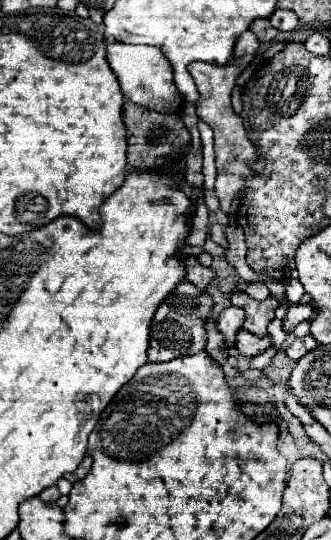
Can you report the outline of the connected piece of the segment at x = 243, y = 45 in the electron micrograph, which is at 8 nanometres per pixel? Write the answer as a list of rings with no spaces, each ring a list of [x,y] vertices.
[[[246,31],[238,37],[236,41],[236,49],[234,49],[234,57],[242,57],[242,55],[256,55],[256,51],[260,49],[260,41],[256,41],[256,35],[252,31]]]

